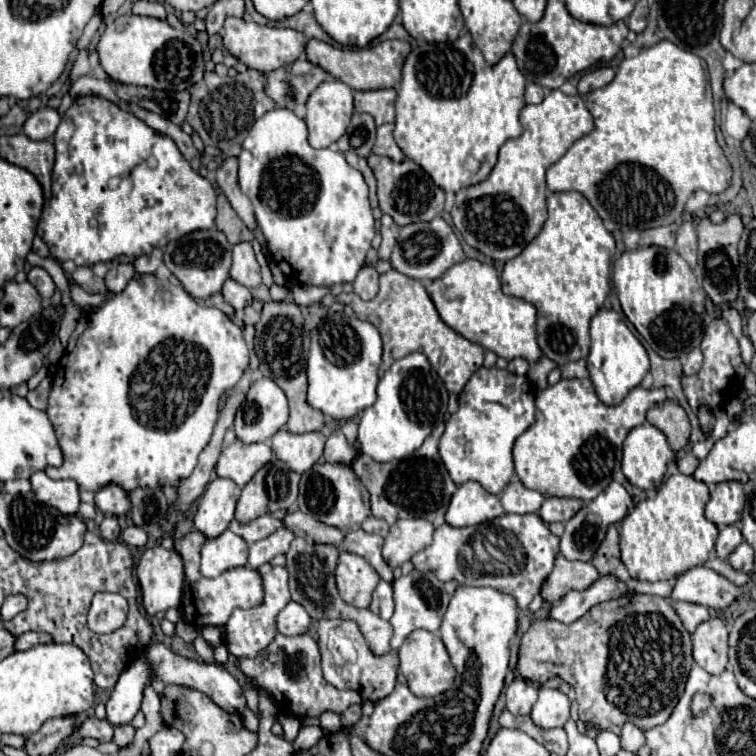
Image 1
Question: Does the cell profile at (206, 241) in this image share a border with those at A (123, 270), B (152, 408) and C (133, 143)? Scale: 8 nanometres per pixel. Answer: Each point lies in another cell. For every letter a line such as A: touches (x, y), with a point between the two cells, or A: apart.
A: apart
B: touches (191, 295)
C: touches (188, 233)

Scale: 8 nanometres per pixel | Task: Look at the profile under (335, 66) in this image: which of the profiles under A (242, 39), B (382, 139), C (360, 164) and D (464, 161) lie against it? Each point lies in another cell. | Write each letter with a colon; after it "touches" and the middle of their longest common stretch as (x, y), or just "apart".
A: touches (304, 47)
B: apart
C: apart
D: touches (402, 67)

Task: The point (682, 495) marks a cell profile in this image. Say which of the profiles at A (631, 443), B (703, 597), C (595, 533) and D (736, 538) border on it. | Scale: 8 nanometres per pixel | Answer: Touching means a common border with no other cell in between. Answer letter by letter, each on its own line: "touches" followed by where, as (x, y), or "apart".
A: touches (662, 481)
B: touches (689, 569)
C: touches (627, 514)
D: touches (715, 542)

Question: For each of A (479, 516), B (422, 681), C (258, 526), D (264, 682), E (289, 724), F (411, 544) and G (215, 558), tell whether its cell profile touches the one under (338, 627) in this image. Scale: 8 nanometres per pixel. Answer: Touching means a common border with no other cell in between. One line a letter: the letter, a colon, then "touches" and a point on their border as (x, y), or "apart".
A: apart
B: touches (398, 661)
C: apart
D: touches (326, 679)
E: apart
F: apart
G: apart

